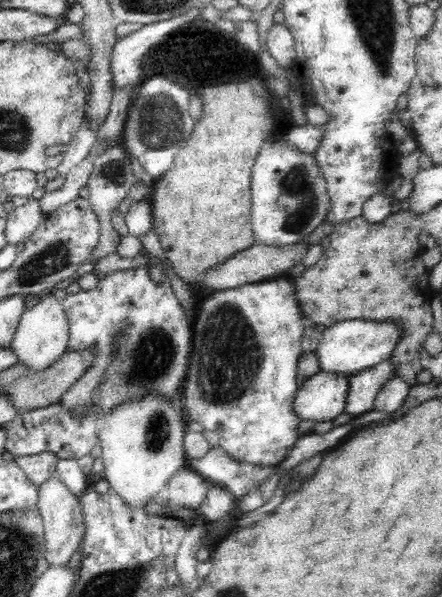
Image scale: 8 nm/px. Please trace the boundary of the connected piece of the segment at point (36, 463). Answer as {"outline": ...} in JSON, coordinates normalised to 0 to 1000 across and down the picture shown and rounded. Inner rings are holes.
{"outline":[[[102,755],[86,764],[38,765],[38,779],[52,786],[61,801],[86,814],[86,841],[93,868],[97,868],[106,930],[102,936],[111,948],[154,946],[156,936],[179,921],[190,906],[192,874],[181,838],[161,829],[149,814],[127,797],[129,772],[133,764]]]}

